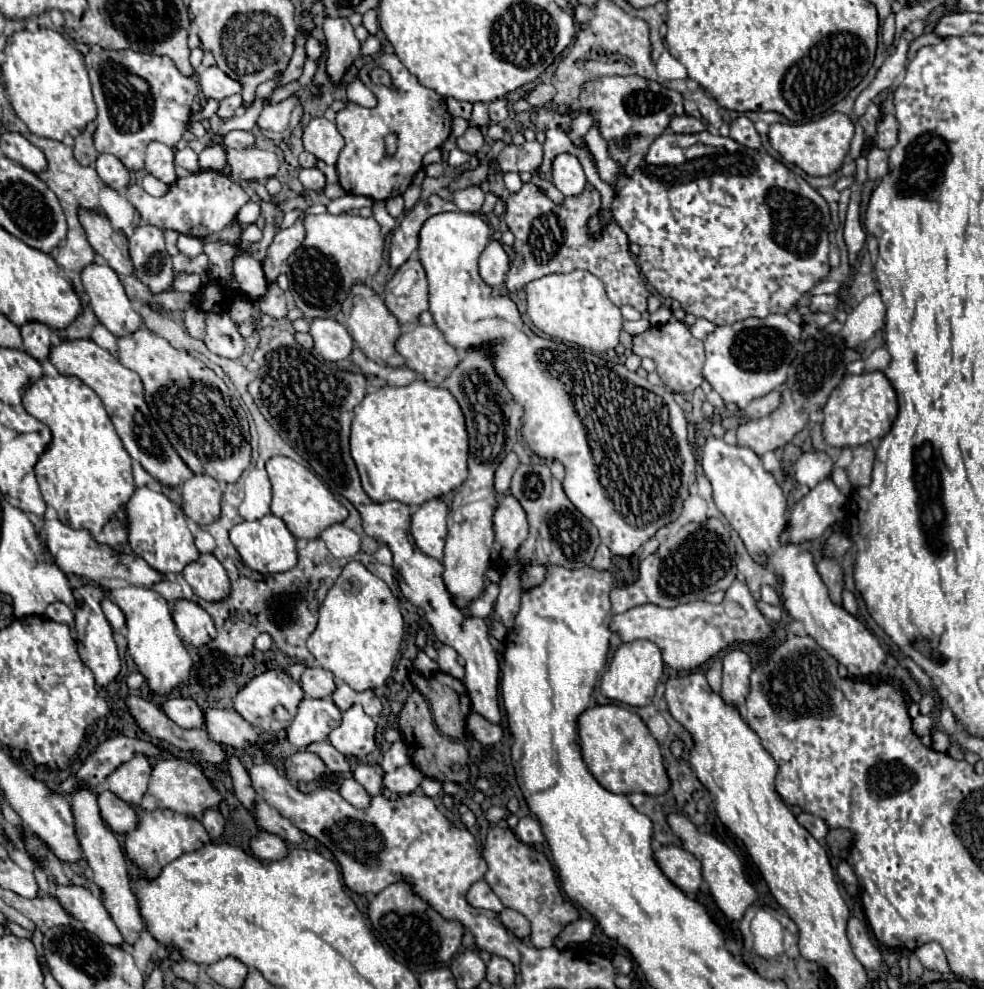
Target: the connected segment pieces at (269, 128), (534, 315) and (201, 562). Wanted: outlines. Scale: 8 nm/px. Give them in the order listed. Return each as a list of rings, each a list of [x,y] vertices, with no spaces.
[[[295,96],[279,102],[279,104],[267,104],[257,120],[259,128],[261,128],[261,134],[265,138],[271,138],[275,142],[281,142],[283,138],[287,138],[293,128],[299,124],[301,120],[301,104]]]
[[[587,270],[569,274],[547,274],[525,286],[527,314],[531,322],[553,340],[571,342],[593,352],[605,352],[619,344],[621,310],[607,298],[603,282]]]
[[[201,554],[197,562],[183,570],[183,576],[193,592],[207,602],[221,602],[231,594],[229,576],[215,556]]]

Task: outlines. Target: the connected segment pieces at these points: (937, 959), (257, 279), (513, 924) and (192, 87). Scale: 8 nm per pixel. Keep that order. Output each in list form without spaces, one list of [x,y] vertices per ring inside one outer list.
[[[927,942],[921,948],[915,950],[915,956],[919,958],[919,962],[935,972],[949,972],[949,964],[945,958],[943,948],[937,942]]]
[[[239,254],[233,260],[233,274],[237,276],[241,288],[239,292],[257,300],[267,292],[267,280],[261,268],[261,262],[257,262],[255,258],[247,256],[247,254]]]
[[[505,908],[503,912],[499,912],[499,918],[501,918],[501,922],[503,922],[503,926],[507,928],[507,930],[511,930],[517,938],[527,938],[529,936],[529,922],[527,922],[527,918],[523,916],[523,914],[519,914],[517,910],[511,910],[511,908]]]
[[[101,50],[97,56],[93,56],[89,64],[89,78],[93,84],[93,98],[99,110],[97,130],[93,136],[99,154],[113,154],[125,164],[127,170],[141,170],[145,148],[149,142],[157,140],[173,148],[183,138],[191,116],[191,104],[197,96],[197,80],[183,76],[175,68],[171,58],[141,54],[133,50]]]

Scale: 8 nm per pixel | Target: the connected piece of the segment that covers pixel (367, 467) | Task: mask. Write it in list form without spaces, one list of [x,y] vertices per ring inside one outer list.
[[[415,380],[403,388],[383,386],[377,392],[367,394],[355,408],[351,424],[351,456],[359,468],[363,490],[375,502],[397,500],[409,506],[419,506],[427,500],[449,494],[467,478],[467,454],[469,436],[465,416],[447,388],[427,384],[425,380]]]

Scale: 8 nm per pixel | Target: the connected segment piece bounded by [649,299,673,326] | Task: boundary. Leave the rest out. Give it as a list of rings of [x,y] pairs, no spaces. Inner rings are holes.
[[[666,299],[664,304],[653,314],[650,315],[649,321],[651,325],[661,325],[667,323],[672,317],[671,299]]]

